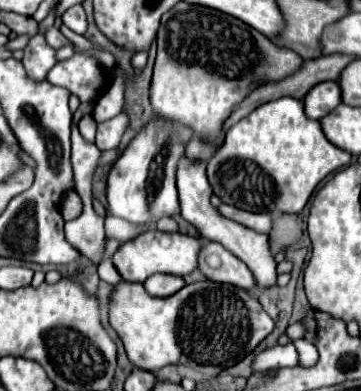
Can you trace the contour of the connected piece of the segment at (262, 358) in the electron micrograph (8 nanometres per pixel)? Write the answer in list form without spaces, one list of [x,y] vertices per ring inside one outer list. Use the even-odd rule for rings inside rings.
[[[292,342],[286,346],[272,346],[258,352],[252,362],[252,372],[266,372],[284,366],[298,366],[298,352]]]

